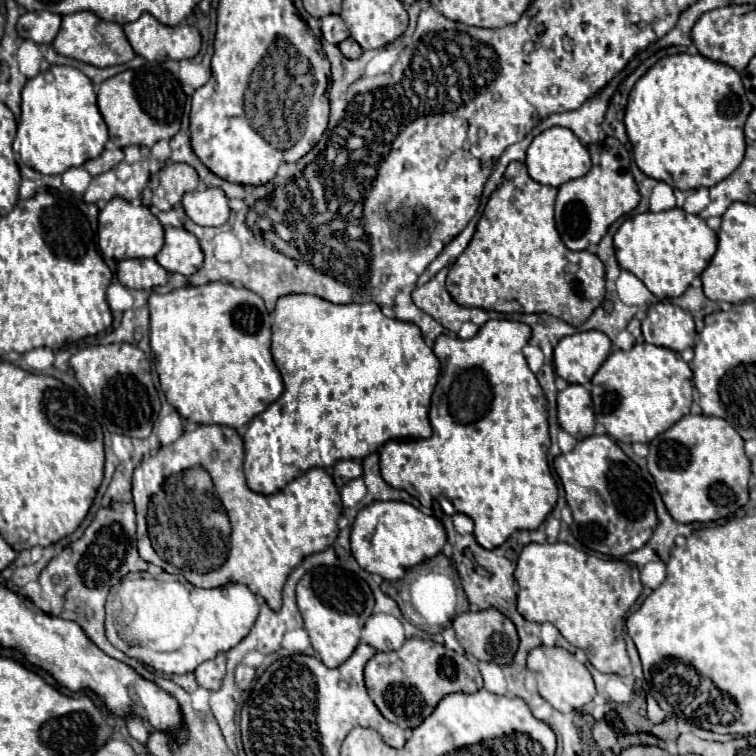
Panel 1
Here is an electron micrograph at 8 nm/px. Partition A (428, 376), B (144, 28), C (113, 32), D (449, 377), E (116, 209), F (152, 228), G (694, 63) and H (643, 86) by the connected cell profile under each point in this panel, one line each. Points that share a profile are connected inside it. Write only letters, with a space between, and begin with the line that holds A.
A
B
C
D
E F
G H

